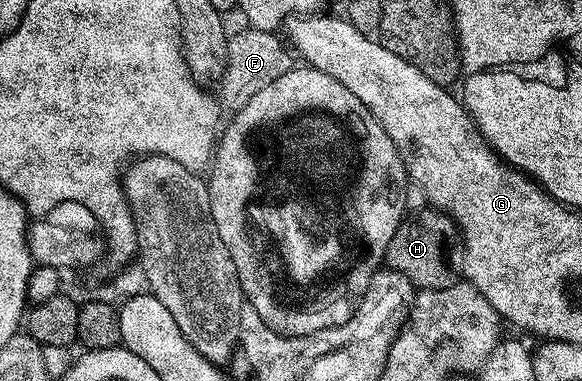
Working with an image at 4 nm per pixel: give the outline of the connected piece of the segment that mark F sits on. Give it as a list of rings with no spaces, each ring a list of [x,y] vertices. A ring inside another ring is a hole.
[[[244,26],[241,32],[233,31],[228,37],[226,70],[218,85],[219,107],[223,111],[225,108],[228,114],[240,112],[242,106],[246,106],[246,102],[250,102],[250,98],[258,94],[258,90],[263,90],[264,87],[270,86],[270,82],[282,78],[282,74],[286,74],[292,67],[294,67],[293,53],[276,32],[258,30],[251,26]]]

